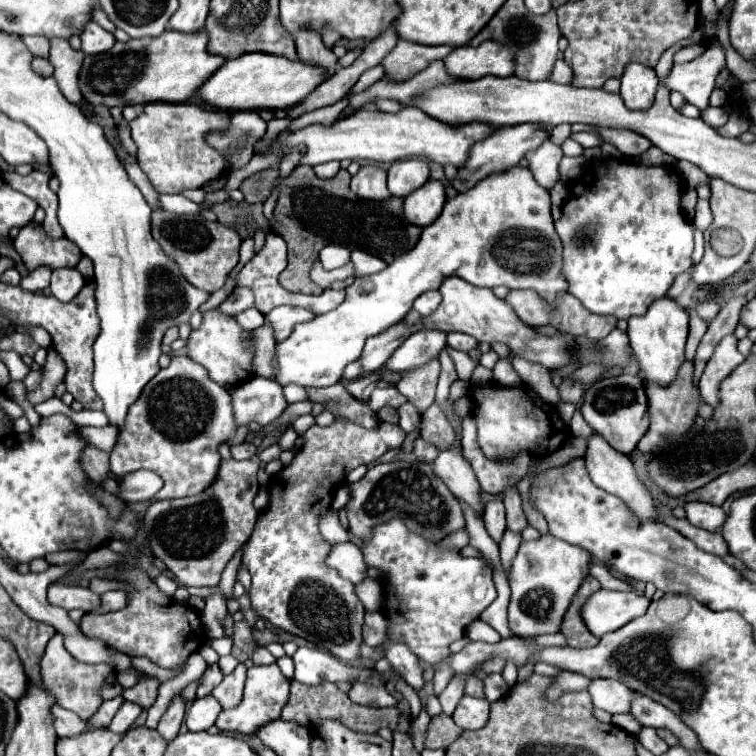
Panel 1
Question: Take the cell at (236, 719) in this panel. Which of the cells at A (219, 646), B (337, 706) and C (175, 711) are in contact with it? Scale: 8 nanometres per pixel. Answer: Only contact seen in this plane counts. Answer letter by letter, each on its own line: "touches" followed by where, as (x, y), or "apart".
A: apart
B: touches (288, 699)
C: apart

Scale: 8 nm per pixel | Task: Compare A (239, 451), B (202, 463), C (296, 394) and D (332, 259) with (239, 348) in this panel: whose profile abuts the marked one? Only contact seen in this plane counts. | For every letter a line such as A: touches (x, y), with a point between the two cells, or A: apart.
A: apart
B: touches (205, 368)
C: apart
D: apart

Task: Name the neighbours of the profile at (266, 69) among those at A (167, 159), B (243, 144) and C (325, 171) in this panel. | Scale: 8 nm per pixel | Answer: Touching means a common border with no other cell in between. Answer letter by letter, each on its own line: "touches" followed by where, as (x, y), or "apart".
A: touches (213, 107)
B: touches (244, 110)
C: apart

